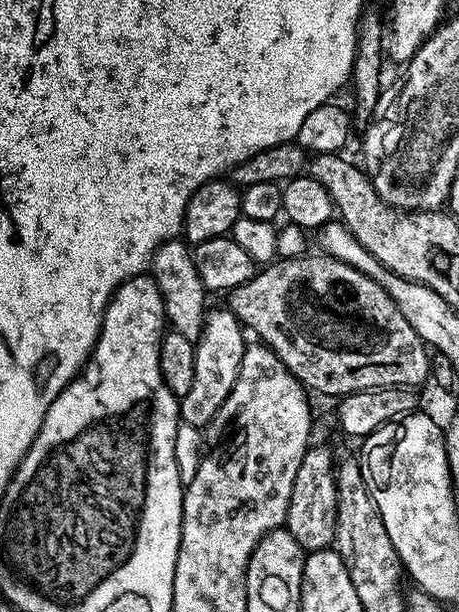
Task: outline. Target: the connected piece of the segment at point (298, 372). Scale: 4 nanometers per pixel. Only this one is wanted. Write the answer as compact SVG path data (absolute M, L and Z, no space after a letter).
M288 256L285 262L279 262L275 263L276 302L236 302L231 303L230 309L249 331L257 334L253 335L263 345L278 355L285 370L301 386L320 394L343 396L361 390L420 388L429 381L429 351L423 339L407 322L394 299L368 274L331 256L312 259Z

